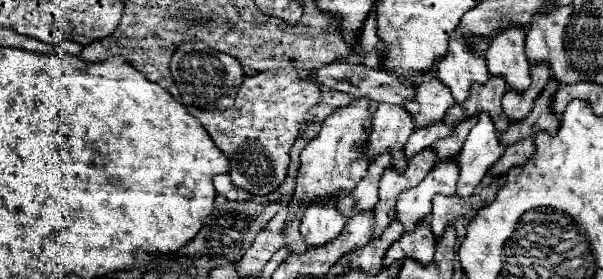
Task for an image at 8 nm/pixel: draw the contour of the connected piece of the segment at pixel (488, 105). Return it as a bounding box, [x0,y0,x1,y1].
[444,78,510,134]

